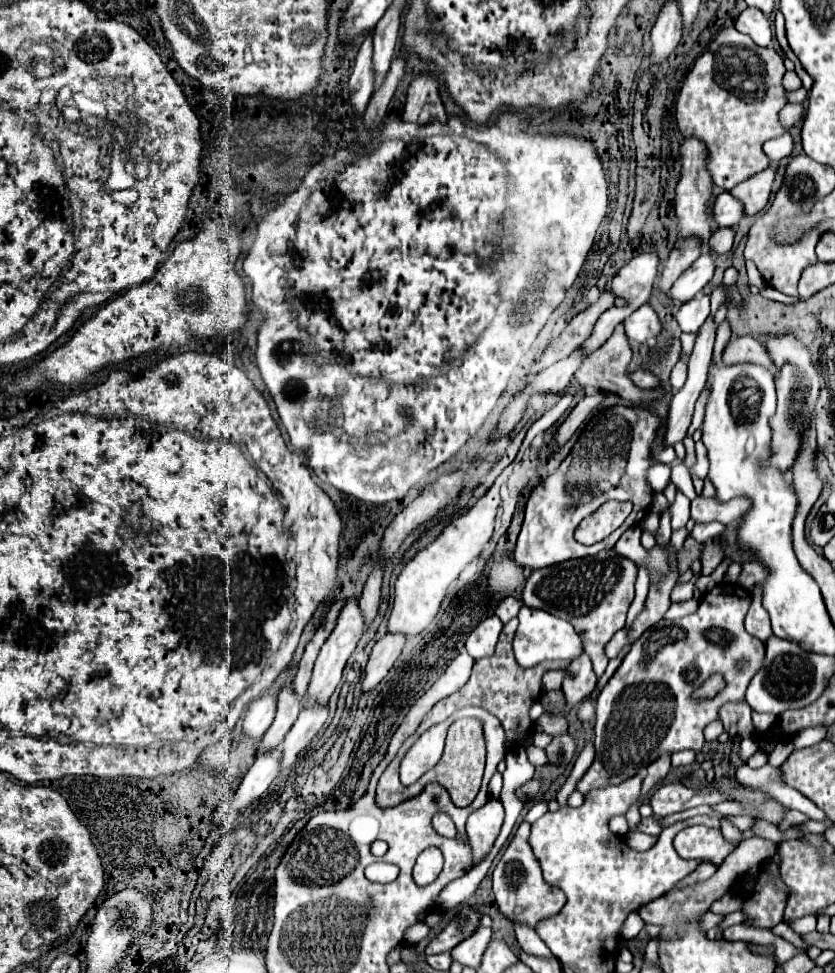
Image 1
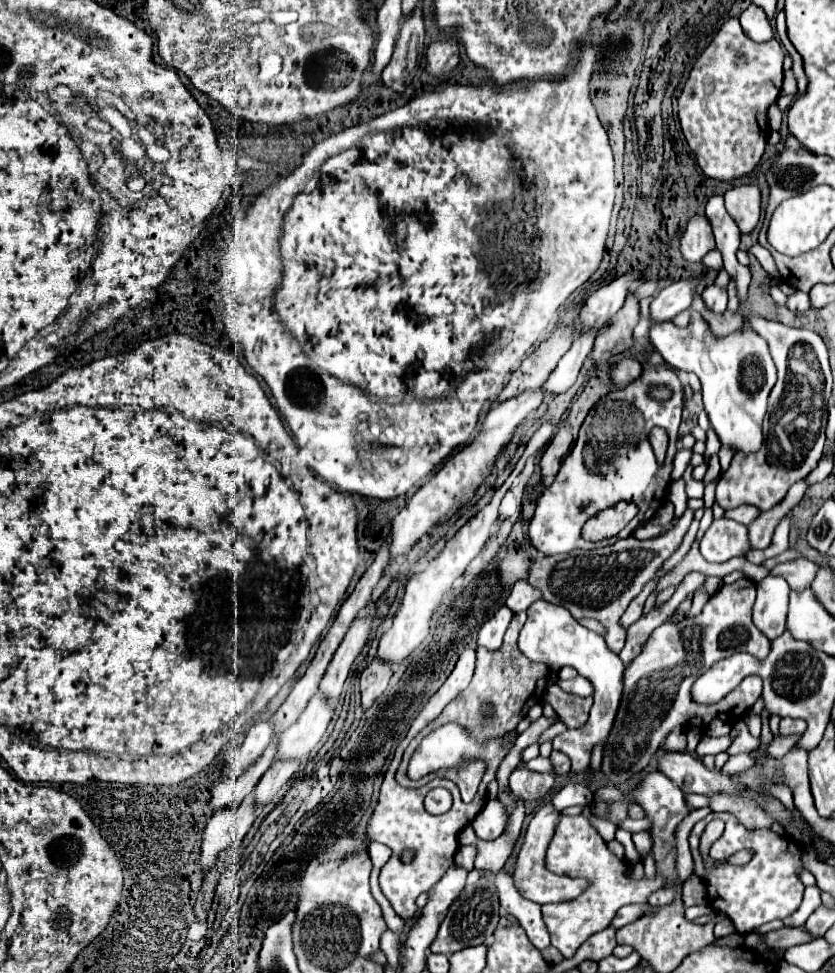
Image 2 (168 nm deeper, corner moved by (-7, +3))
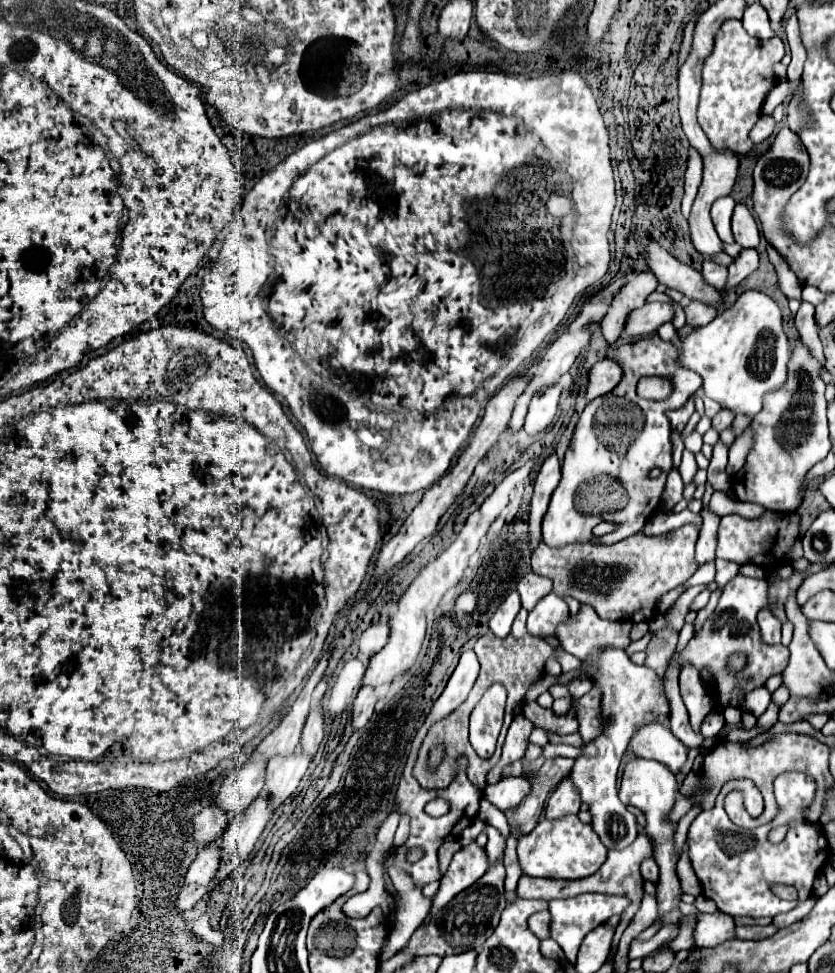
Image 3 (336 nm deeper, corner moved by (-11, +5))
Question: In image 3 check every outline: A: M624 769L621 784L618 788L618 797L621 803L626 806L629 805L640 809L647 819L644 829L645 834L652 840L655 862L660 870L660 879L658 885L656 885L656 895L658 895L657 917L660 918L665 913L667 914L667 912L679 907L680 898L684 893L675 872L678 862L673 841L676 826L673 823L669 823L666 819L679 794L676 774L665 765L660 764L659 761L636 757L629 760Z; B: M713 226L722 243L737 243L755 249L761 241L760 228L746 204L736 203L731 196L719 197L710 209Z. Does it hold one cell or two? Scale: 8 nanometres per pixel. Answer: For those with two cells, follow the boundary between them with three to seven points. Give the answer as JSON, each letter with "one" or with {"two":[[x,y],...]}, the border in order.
{"A":"one","B":{"two":[[736,203],[731,215],[731,232],[734,241]]}}

